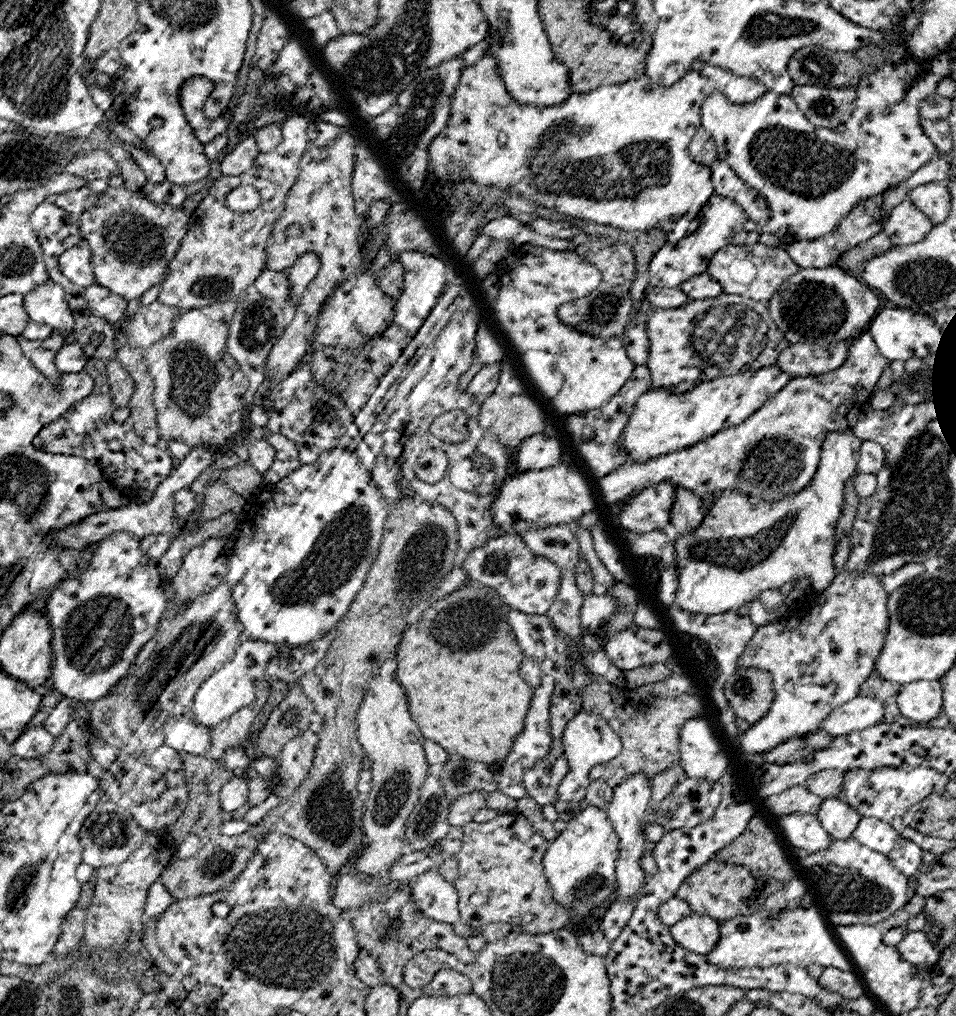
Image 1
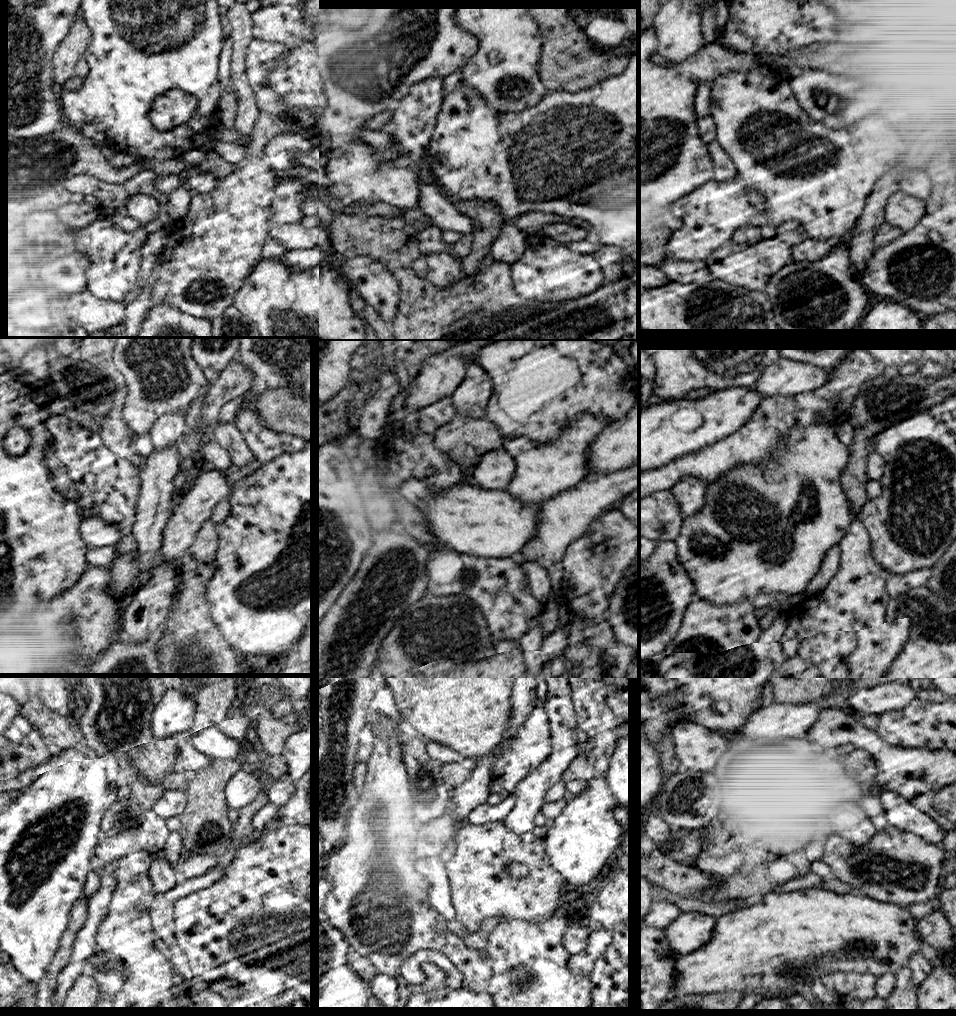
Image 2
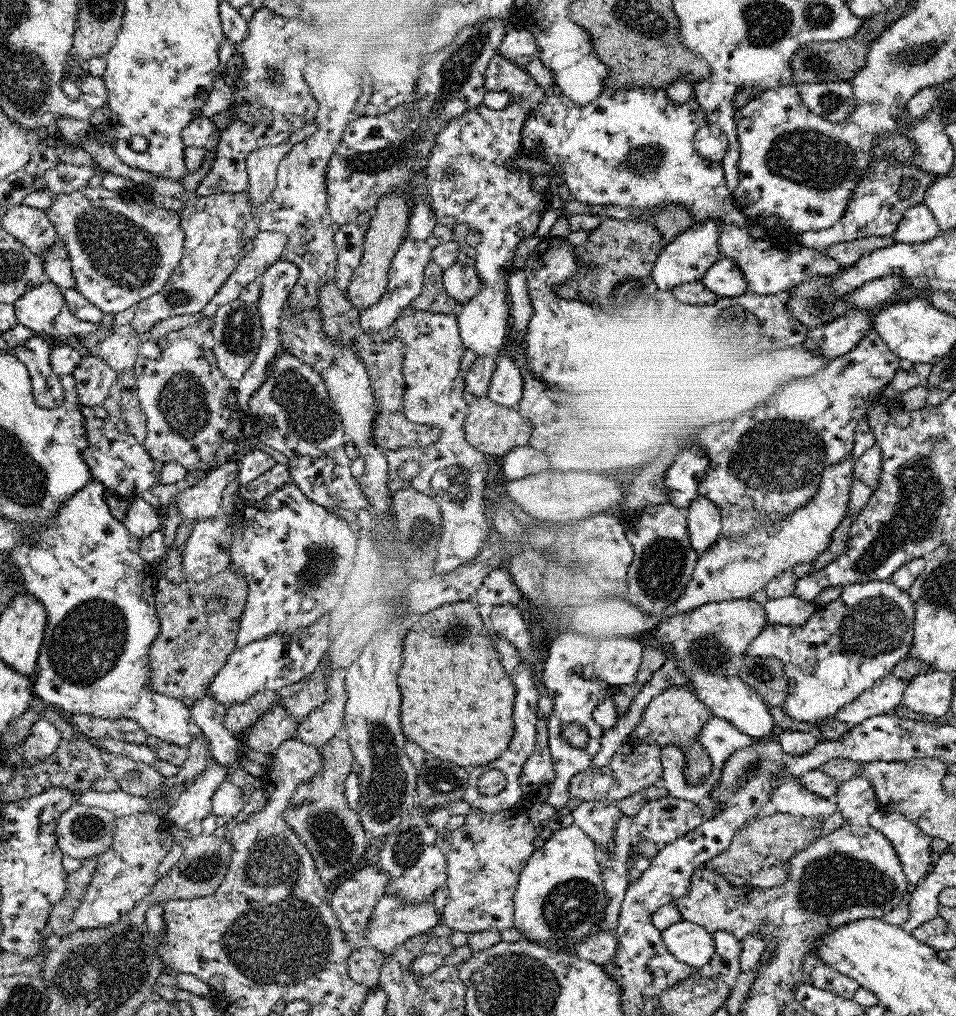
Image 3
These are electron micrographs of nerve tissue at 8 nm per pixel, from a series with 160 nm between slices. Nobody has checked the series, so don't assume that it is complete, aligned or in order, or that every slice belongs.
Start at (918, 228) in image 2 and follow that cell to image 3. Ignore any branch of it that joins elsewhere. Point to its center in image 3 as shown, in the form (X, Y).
(954, 259)

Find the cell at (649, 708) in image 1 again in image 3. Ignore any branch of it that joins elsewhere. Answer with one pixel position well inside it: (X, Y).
(675, 718)

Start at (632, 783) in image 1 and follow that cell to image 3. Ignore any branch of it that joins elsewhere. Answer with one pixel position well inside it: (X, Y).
(600, 819)

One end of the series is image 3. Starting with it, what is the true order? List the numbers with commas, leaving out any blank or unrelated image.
3, 1, 2

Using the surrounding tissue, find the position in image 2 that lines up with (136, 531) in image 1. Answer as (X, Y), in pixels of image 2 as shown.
(104, 533)

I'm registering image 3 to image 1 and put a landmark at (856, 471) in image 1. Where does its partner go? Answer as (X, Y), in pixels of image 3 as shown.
(864, 466)

